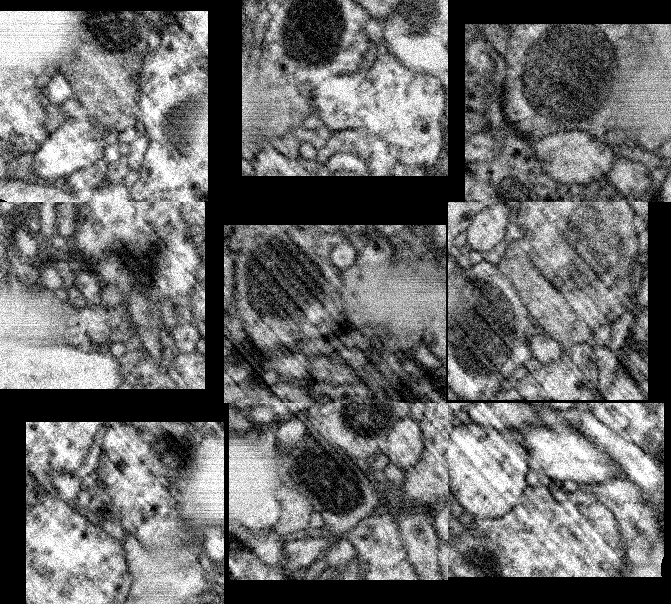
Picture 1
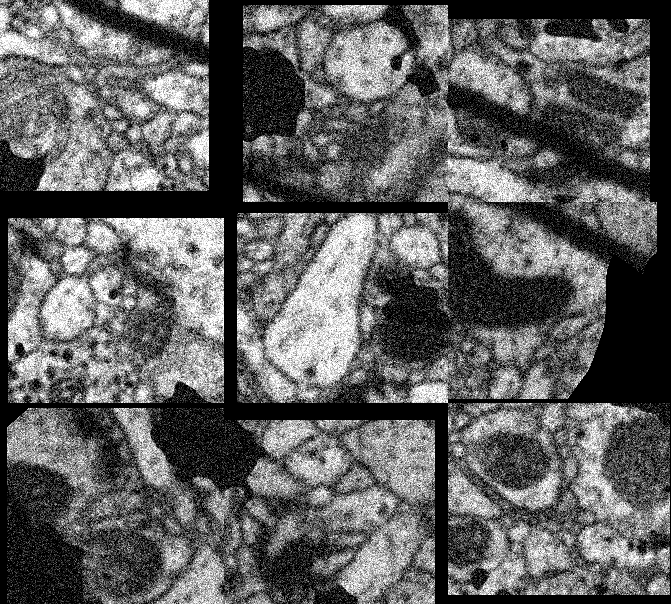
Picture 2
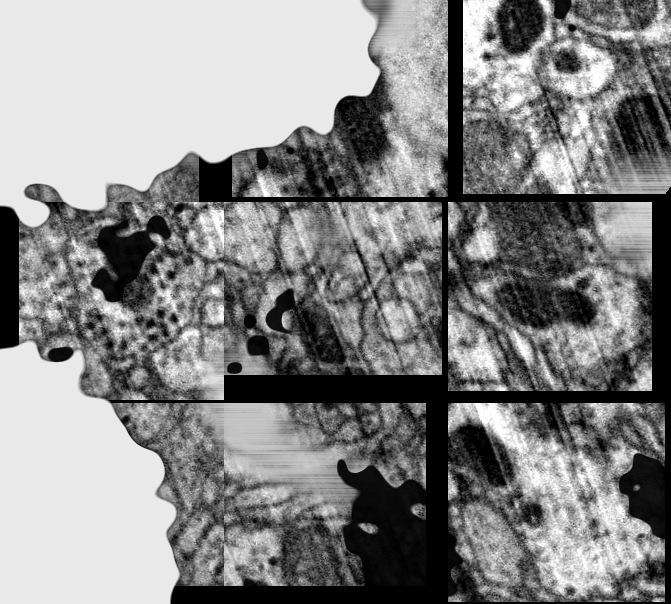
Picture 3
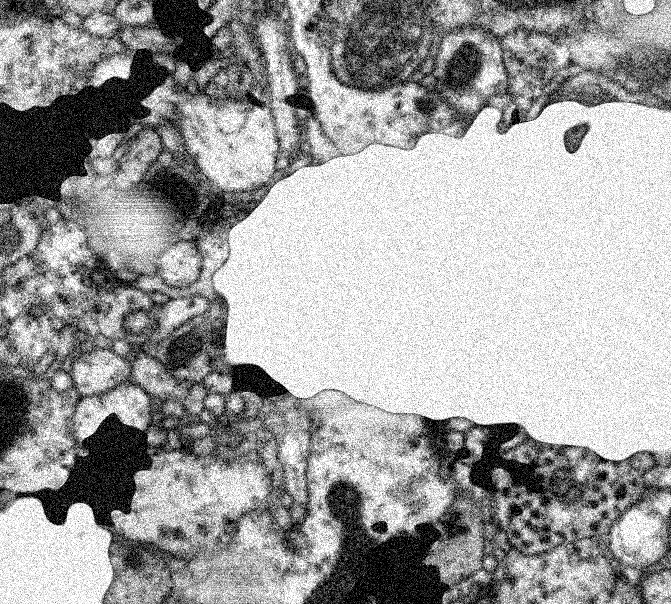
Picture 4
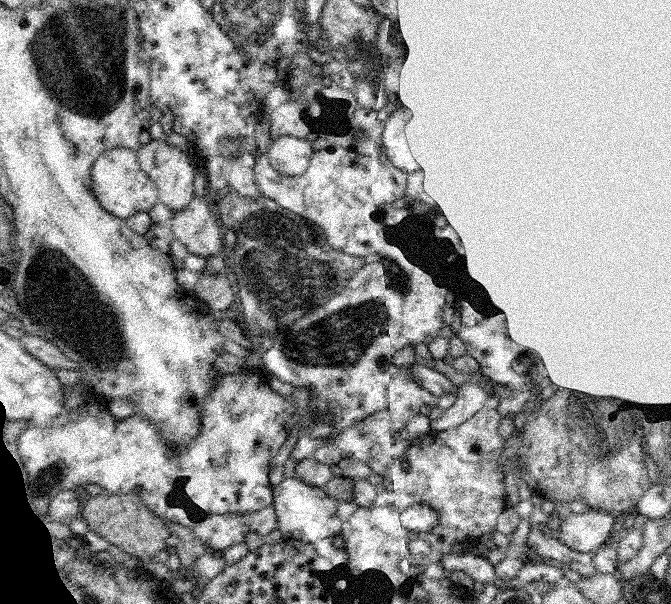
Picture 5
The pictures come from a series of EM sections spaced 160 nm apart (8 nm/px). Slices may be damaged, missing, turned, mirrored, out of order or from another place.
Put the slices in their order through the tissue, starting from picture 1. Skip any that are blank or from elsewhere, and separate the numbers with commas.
1, 2, 4, 3, 5

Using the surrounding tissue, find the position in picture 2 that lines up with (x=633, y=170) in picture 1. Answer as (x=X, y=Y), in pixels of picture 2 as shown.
(x=99, y=268)

